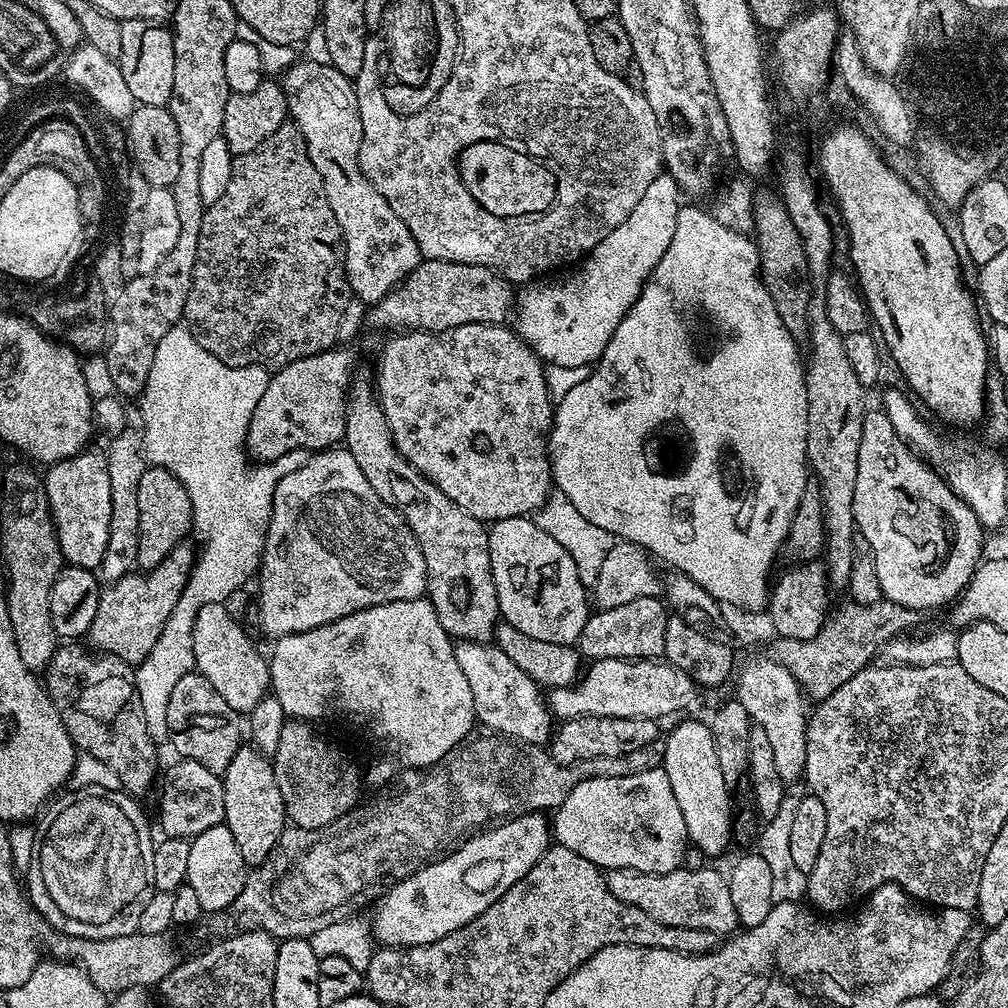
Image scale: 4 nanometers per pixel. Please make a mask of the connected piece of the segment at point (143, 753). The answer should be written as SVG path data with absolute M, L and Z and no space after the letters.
M64 644L61 645L54 655L52 655L51 662L48 663L44 669L44 685L45 692L48 693L48 697L51 698L52 704L55 706L55 710L58 711L59 717L62 718L63 725L66 726L67 733L70 734L72 743L76 745L77 749L87 756L97 758L100 762L105 762L114 770L115 774L119 778L119 787L128 793L128 795L134 798L141 798L152 786L155 778L157 781L160 765L158 766L158 756L156 754L156 748L158 748L156 741L153 739L149 732L149 727L146 726L145 710L142 708L142 702L140 695L137 694L136 685L133 682L135 679L135 671L131 665L125 663L124 660L118 659L116 656L110 656L107 654L97 654L91 651L86 652L80 648L78 644Z

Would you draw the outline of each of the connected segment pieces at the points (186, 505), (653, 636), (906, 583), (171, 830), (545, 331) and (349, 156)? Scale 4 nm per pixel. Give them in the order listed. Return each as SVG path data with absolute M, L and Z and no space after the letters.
M155 466L145 467L142 474L142 482L138 482L138 554L136 555L137 565L141 569L147 570L157 568L174 550L177 544L185 539L184 536L189 531L193 531L192 523L192 503L190 494L186 494L186 486L170 470Z
M654 596L636 598L623 606L601 609L589 615L576 646L580 654L589 661L606 658L659 659L665 648L668 617L665 603L659 597Z
M883 410L865 411L862 422L862 446L858 446L858 482L854 482L854 518L856 519L856 530L859 535L866 538L866 542L872 551L874 566L878 570L878 586L882 586L883 599L897 603L899 606L912 608L915 612L925 613L926 608L938 608L942 604L949 605L955 601L961 592L970 583L972 576L976 572L977 565L981 563L980 543L986 536L985 529L981 528L975 514L964 502L962 502L950 490L947 483L940 474L929 468L911 448L908 443L898 436L894 426L890 426L890 418L886 418Z
M185 760L175 761L162 772L164 789L160 792L160 828L165 837L173 840L191 841L193 837L209 830L212 826L224 823L226 814L226 798L224 797L224 782L219 772L206 770L202 762Z
M661 174L654 178L638 206L630 210L630 218L622 226L614 226L583 257L584 268L576 266L561 271L557 280L537 278L515 293L515 331L545 365L592 366L599 360L606 342L618 330L618 322L634 306L648 275L658 266L662 254L666 254L670 238L674 238L674 226L682 207L680 196L681 189L676 187L673 176Z
M304 58L299 62L296 62L290 69L283 73L282 87L286 94L288 114L291 123L296 124L304 138L308 160L311 161L314 166L314 170L318 170L318 174L322 178L322 186L326 190L326 198L330 202L330 210L334 210L334 218L340 227L343 248L342 267L347 282L352 287L353 297L355 297L357 301L361 300L365 306L374 305L382 298L386 298L386 294L390 294L390 290L394 290L398 287L398 285L400 285L401 282L403 282L405 278L418 267L418 265L420 265L422 257L419 252L418 243L415 242L414 235L411 234L410 230L406 228L406 223L402 222L402 219L398 218L398 215L394 214L394 210L390 208L390 203L386 202L386 198L384 198L382 194L374 188L359 168L359 146L362 141L362 118L358 114L358 98L356 97L356 90L353 81L349 79L349 77L343 76L342 73L340 73L337 68L333 68L331 64L319 64L318 62Z

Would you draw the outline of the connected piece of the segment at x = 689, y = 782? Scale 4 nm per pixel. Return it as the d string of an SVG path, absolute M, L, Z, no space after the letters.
M684 720L664 740L666 778L670 778L670 790L678 798L678 807L686 822L688 843L704 856L720 856L732 840L732 796L726 778L718 766L718 754L714 750L712 729L700 720Z

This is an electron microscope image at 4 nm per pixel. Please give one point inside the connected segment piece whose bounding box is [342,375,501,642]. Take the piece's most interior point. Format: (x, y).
(454, 544)

